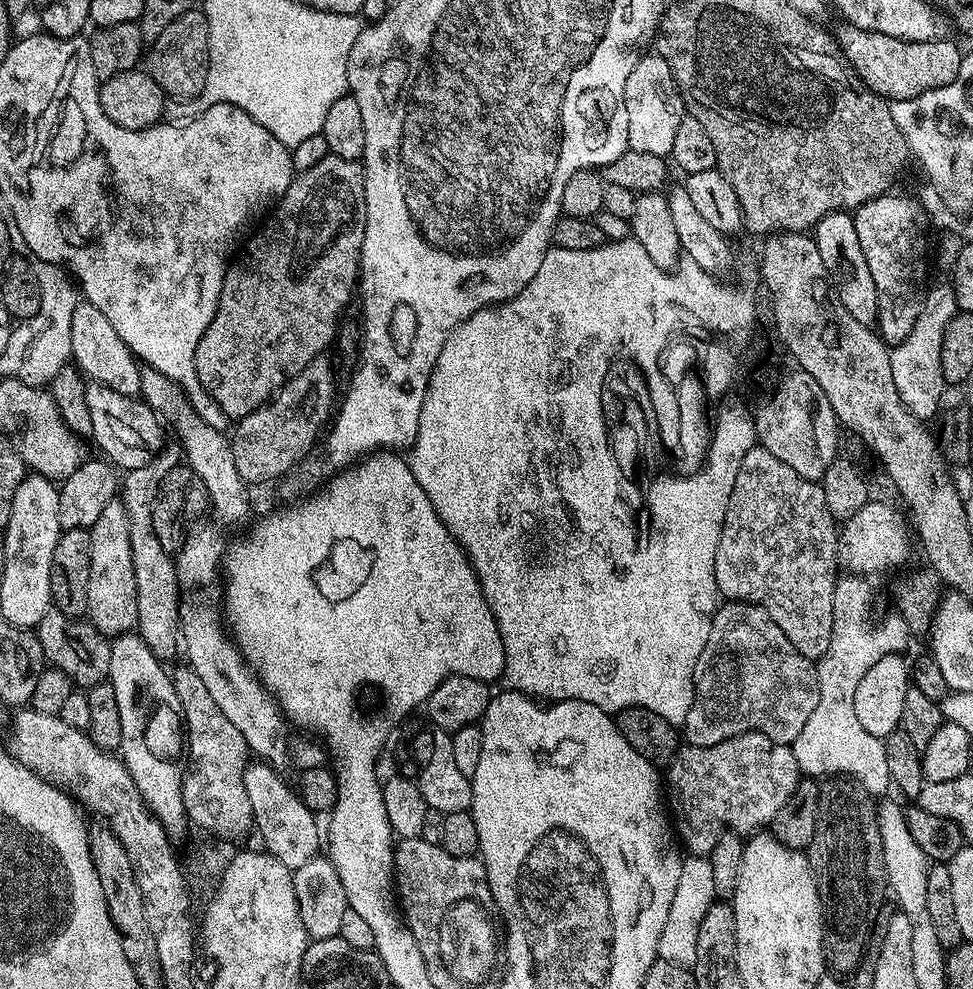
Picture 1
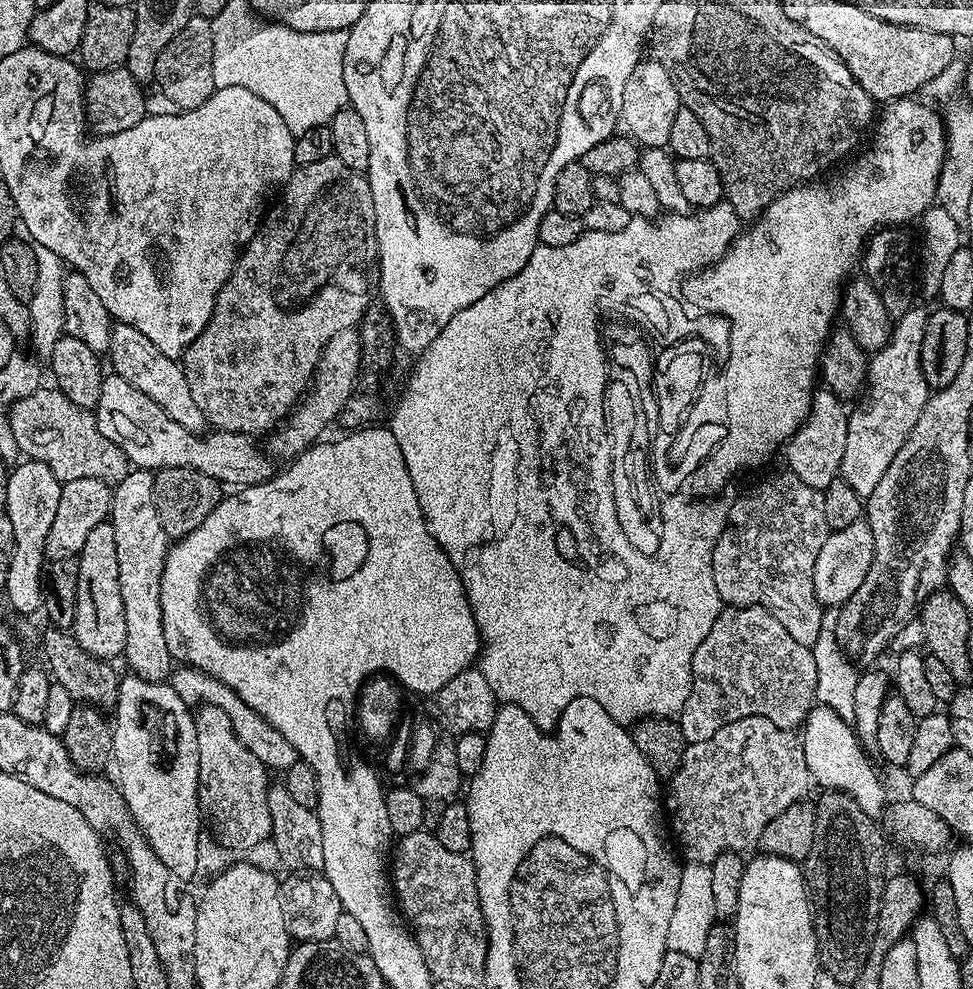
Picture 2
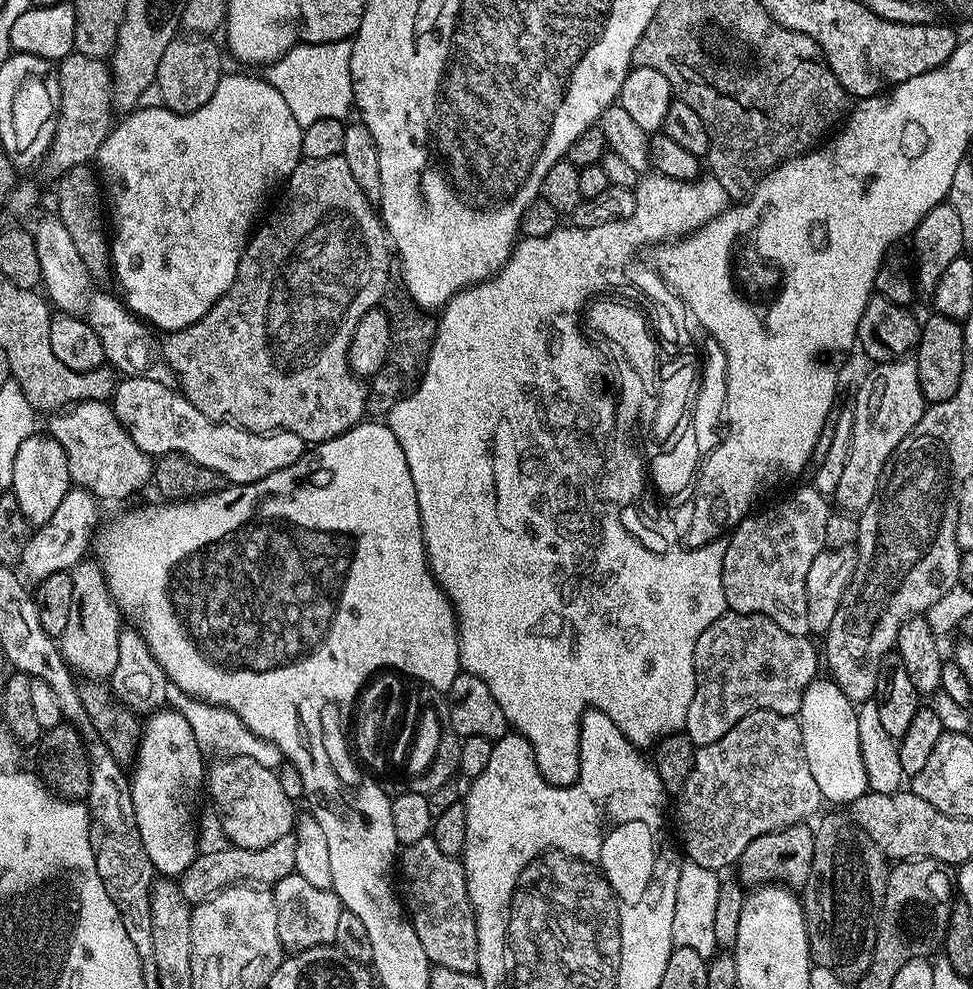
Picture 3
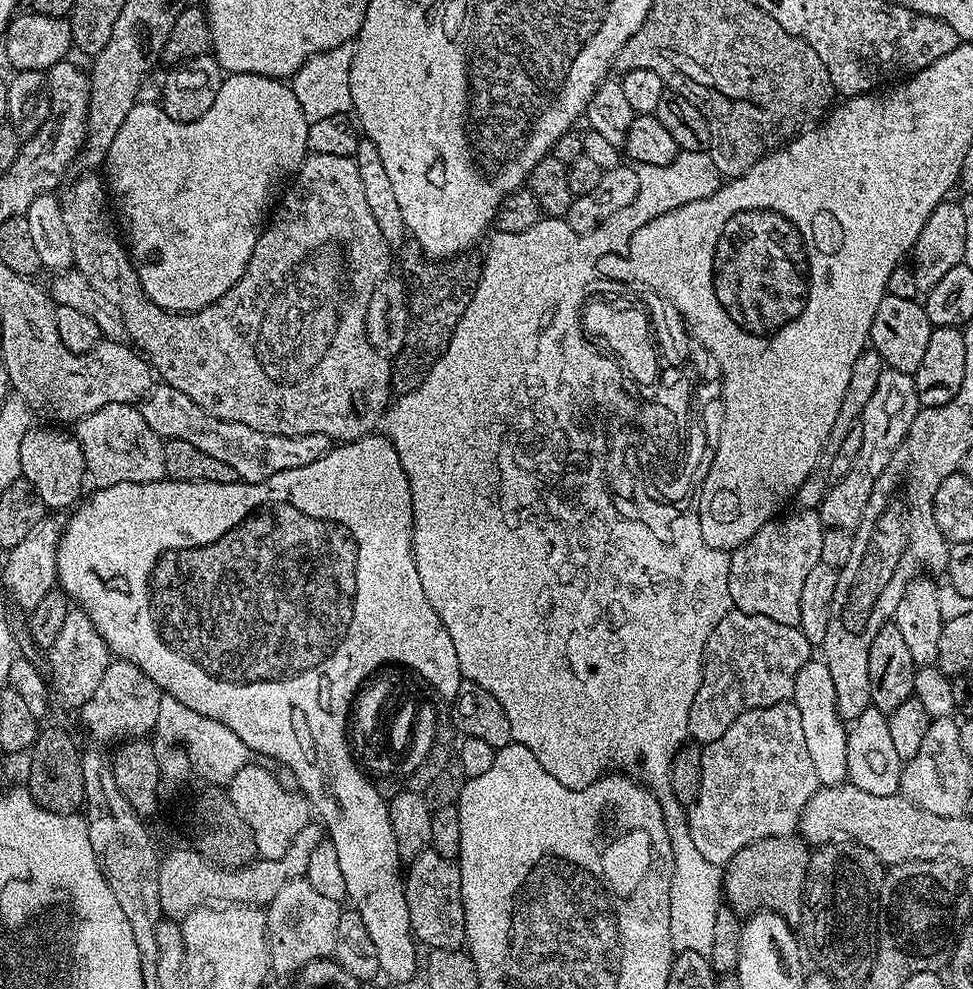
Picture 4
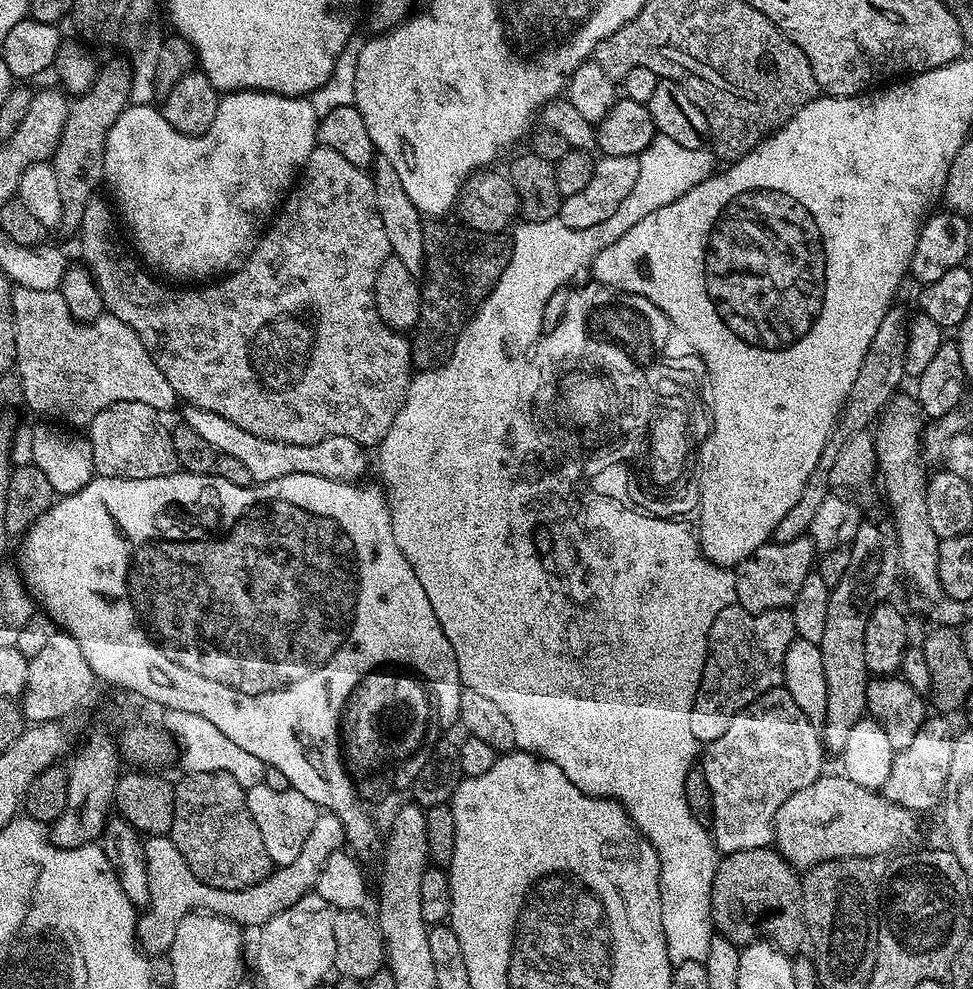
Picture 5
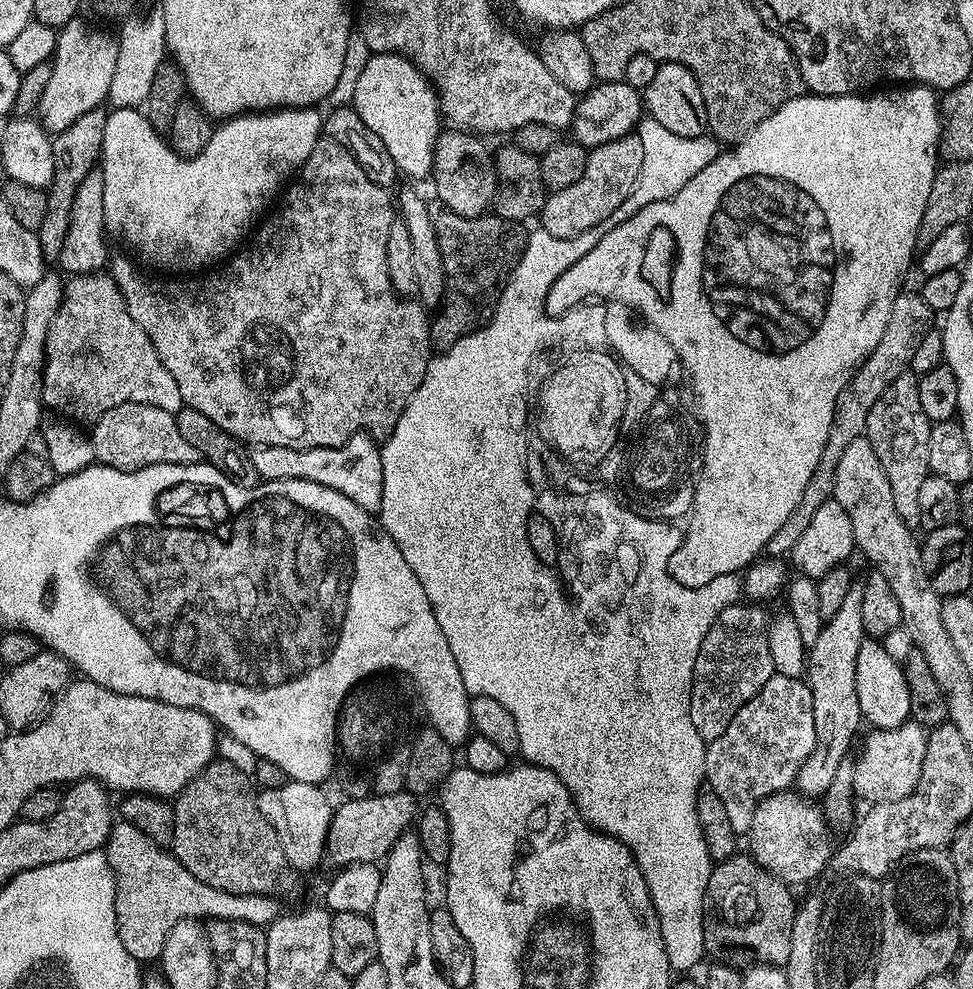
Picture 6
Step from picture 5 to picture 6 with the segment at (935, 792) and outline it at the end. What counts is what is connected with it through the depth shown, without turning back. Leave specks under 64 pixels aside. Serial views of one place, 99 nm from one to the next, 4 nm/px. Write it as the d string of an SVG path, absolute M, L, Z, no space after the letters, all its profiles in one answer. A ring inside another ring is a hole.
M909 722L897 728L878 728L869 731L860 757L853 766L853 790L857 797L868 800L869 805L898 802L918 786L922 774L922 758L926 758L928 732L921 725Z

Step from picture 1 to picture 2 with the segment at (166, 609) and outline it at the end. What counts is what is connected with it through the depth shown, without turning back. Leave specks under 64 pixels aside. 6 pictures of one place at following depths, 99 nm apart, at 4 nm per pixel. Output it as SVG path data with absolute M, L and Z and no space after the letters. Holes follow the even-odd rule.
M130 470L126 474L126 478L122 478L122 482L118 482L112 488L112 506L110 509L110 522L114 526L114 546L118 546L118 582L122 590L122 610L126 610L126 646L124 647L123 659L128 659L128 664L133 673L141 676L144 680L167 681L174 671L174 661L170 650L166 646L166 634L162 626L162 598L160 597L160 583L162 582L162 574L164 573L164 563L168 557L168 549L170 547L170 537L162 530L162 522L158 522L158 510L154 506L154 482L152 481L153 473L148 470Z

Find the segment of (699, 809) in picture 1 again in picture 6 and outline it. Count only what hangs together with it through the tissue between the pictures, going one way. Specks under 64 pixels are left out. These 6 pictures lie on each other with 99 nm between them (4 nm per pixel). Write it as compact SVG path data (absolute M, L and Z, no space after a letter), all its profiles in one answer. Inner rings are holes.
M774 674L734 714L730 726L718 734L718 738L709 741L706 746L706 766L704 767L706 784L720 797L726 813L737 834L746 834L752 825L754 810L766 797L776 792L787 791L796 780L802 763L813 752L816 745L816 731L814 730L814 702L812 691L801 677L786 677Z

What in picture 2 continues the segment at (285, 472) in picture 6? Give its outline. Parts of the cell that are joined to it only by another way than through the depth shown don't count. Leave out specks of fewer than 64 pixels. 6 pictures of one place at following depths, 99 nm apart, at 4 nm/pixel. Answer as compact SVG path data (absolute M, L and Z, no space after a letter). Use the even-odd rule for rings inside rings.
M115 374L105 375L102 386L98 390L98 402L94 409L96 425L114 446L118 446L126 454L129 465L140 470L159 470L161 468L197 468L202 474L210 474L219 480L221 485L236 484L232 486L247 486L261 484L271 480L274 475L273 457L263 447L256 445L255 439L249 438L243 432L222 432L212 430L207 434L197 434L172 421L158 403L152 401L136 390L130 382Z

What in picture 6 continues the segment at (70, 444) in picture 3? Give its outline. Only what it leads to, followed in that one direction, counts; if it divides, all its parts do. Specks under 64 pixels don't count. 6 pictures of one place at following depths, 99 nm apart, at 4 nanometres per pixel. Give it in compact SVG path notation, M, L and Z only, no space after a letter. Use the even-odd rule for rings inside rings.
M126 402L106 410L91 425L90 435L97 464L105 464L114 470L142 470L155 464L199 464L202 457L178 430L173 413L158 410L158 406Z

